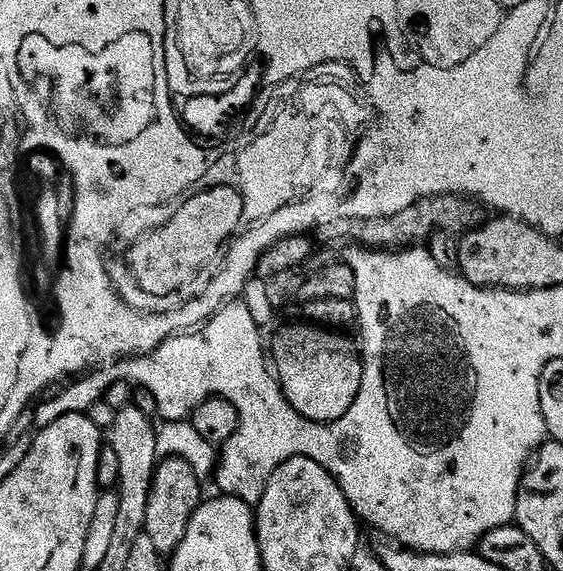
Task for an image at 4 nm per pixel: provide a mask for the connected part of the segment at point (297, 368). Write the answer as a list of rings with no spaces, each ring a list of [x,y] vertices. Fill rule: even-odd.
[[[314,323],[302,324],[277,330],[275,342],[272,345],[270,342],[269,353],[279,388],[286,395],[287,402],[305,419],[324,423],[336,421],[353,407],[361,391],[363,358],[357,345],[340,340],[336,331]]]

